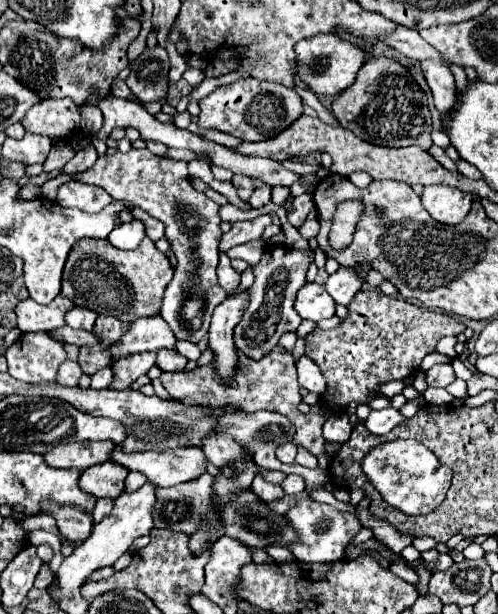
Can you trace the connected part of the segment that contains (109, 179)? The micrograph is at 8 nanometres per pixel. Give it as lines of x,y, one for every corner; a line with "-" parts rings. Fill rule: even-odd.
147,148
131,150
127,154
115,152
111,156
99,156
95,166
83,172
79,180
105,188
115,200
127,200
167,226
165,236
177,256
177,268
171,284
165,290
161,316
171,326
175,338
199,342
207,334
211,312
227,298
227,292
219,288
215,276
221,240
221,218
217,214
219,206
191,186
187,162
155,156

